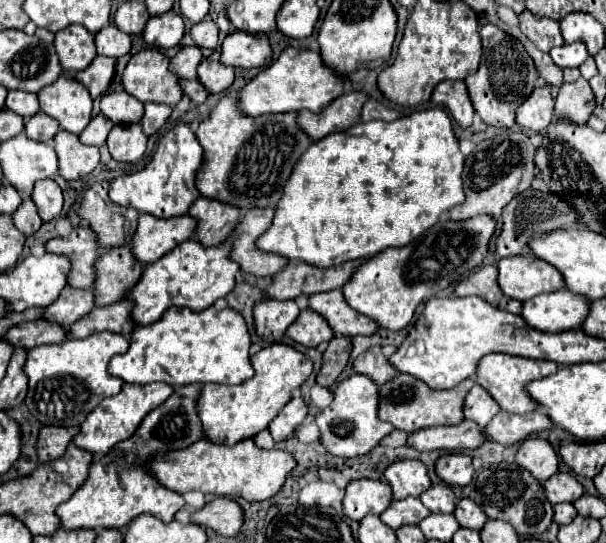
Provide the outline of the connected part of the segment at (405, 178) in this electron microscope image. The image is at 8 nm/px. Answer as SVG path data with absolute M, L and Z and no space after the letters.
M439 107L417 111L391 123L357 123L343 133L331 133L311 143L295 163L277 203L273 223L257 239L257 247L265 253L277 253L289 261L303 261L319 269L353 259L369 259L389 247L405 247L433 227L443 211L463 203L463 161L465 157L453 135L451 119Z

